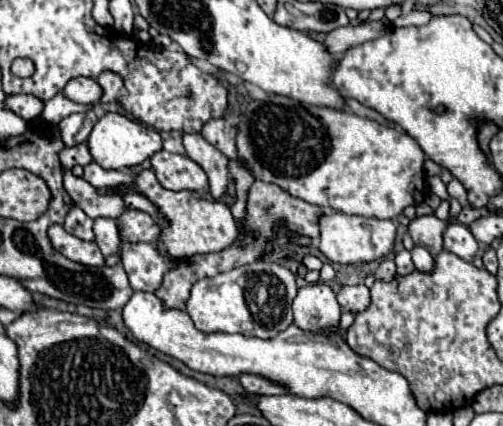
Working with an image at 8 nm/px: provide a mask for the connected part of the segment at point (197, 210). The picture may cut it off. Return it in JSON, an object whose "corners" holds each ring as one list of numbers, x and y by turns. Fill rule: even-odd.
{"corners":[[142,170,134,178,134,188,138,194,146,196,156,208,158,208,158,222,160,226,160,238,156,242,156,248,162,256,170,258,188,258,194,254,206,254,206,252,218,252,228,248,236,236,236,220,230,212,230,208,220,200,204,200,196,198,192,192,172,192,160,186,156,174,152,170]]}

